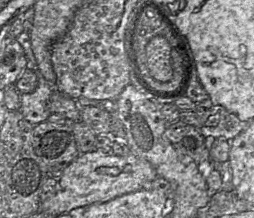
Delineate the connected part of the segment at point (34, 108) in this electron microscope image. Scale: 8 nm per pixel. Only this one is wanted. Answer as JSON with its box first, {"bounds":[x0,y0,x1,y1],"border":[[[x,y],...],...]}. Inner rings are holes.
{"bounds":[20,75,55,125],"border":[[[39,75],[36,89],[31,93],[20,95],[20,111],[24,118],[32,125],[37,125],[48,120],[51,114],[48,108],[48,100],[55,89],[54,83],[50,83]]]}

